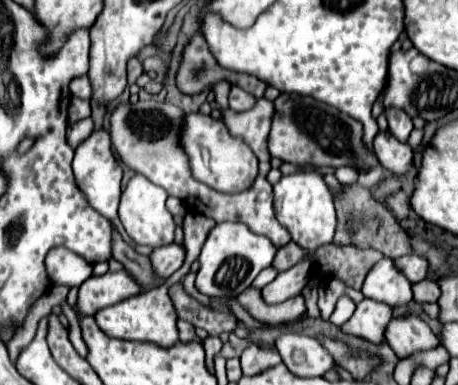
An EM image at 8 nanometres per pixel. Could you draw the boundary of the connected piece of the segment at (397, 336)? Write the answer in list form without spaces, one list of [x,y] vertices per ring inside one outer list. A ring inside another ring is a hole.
[[[416,314],[392,318],[386,328],[386,342],[392,346],[392,350],[400,358],[406,358],[406,356],[414,354],[416,350],[436,348],[440,344],[438,336]]]

